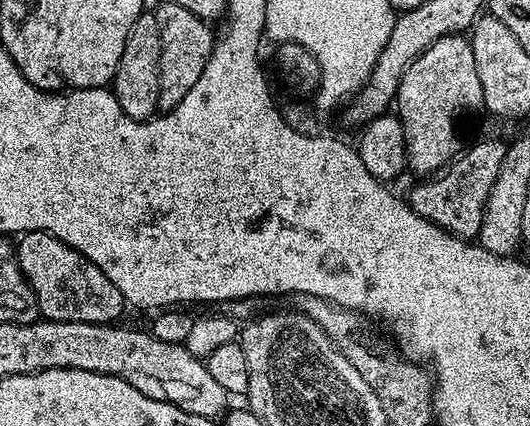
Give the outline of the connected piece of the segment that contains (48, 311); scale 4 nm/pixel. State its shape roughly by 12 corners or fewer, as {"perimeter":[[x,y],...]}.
{"perimeter":[[47,232],[17,237],[41,319],[121,321],[100,266]]}

